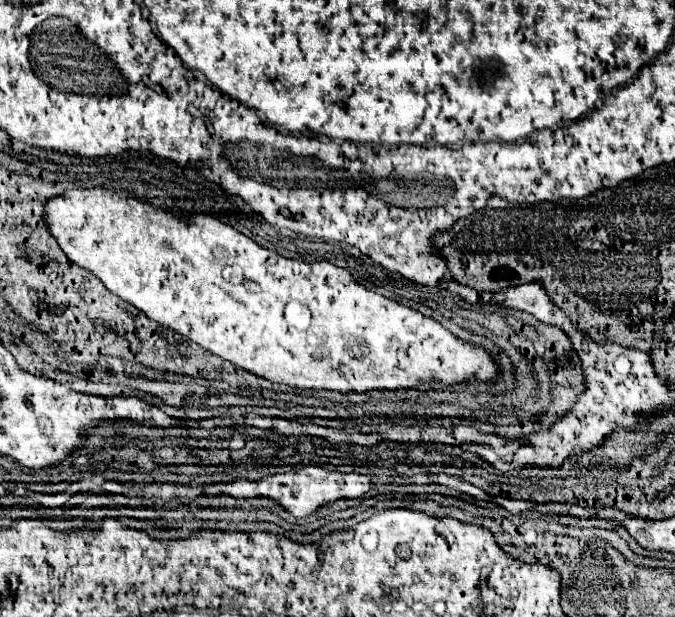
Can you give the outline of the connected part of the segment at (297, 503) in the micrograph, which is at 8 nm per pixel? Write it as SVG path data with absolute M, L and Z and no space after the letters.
M303 466L297 472L287 472L287 474L275 474L269 478L261 478L257 482L247 480L243 476L237 476L233 482L219 482L207 486L207 494L231 494L237 498L249 498L249 496L269 496L277 500L277 504L285 506L287 510L293 512L293 516L303 518L309 516L313 510L323 506L325 502L337 500L337 498L361 498L367 494L367 490L373 486L371 476L365 474L355 474L355 472L329 472L321 466Z

